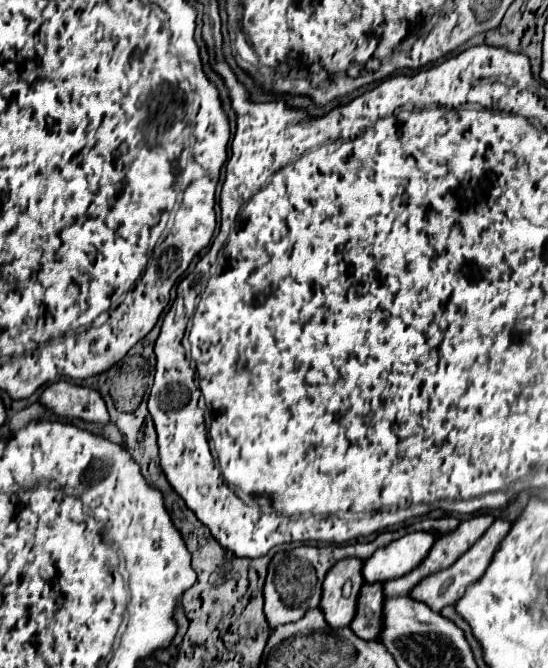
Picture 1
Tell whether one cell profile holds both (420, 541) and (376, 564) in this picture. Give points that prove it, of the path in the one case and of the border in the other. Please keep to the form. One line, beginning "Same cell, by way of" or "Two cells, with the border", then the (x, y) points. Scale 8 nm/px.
Same cell, by way of (399, 558)

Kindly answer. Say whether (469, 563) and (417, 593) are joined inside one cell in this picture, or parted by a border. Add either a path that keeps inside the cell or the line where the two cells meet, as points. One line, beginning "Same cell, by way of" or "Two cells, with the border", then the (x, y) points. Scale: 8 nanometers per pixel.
Same cell, by way of (443, 578)

